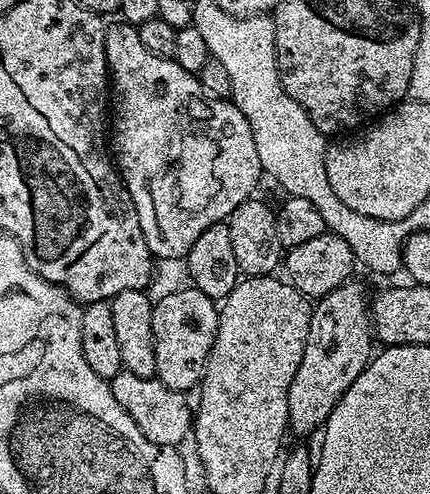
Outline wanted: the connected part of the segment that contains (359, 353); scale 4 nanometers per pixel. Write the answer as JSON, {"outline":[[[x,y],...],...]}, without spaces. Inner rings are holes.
{"outline":[[[357,281],[344,283],[334,289],[329,295],[321,295],[315,300],[310,317],[310,329],[306,337],[306,345],[302,353],[302,365],[294,373],[288,390],[288,426],[291,434],[308,435],[312,430],[323,428],[330,413],[336,408],[336,402],[350,389],[350,385],[364,372],[373,358],[372,320],[370,318],[370,303],[364,299],[364,287]]]}

